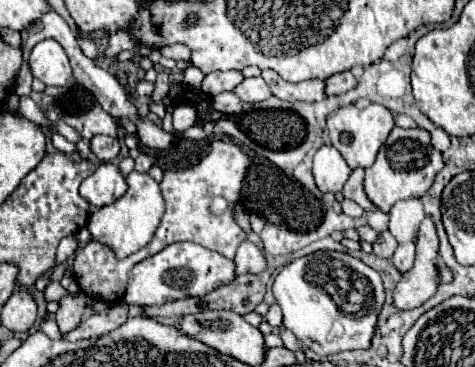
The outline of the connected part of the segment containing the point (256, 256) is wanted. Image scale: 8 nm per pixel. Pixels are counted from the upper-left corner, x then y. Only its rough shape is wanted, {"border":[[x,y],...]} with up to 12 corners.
{"border":[[245,240],[237,248],[237,274],[261,274],[267,258]]}

